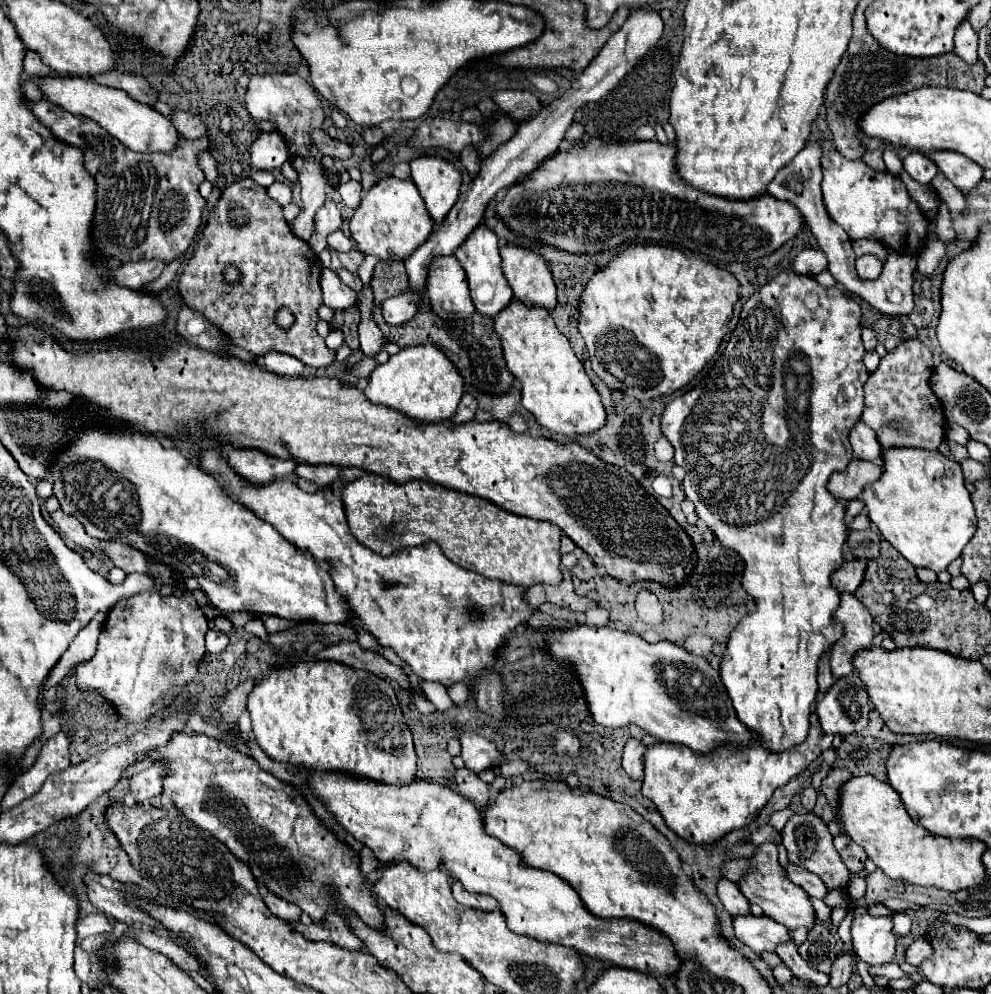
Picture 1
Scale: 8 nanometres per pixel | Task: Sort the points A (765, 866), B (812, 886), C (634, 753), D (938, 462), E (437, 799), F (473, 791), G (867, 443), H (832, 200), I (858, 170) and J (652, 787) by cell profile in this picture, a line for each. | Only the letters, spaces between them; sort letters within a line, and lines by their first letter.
A
B
C
D
E
F
G
H I
J

